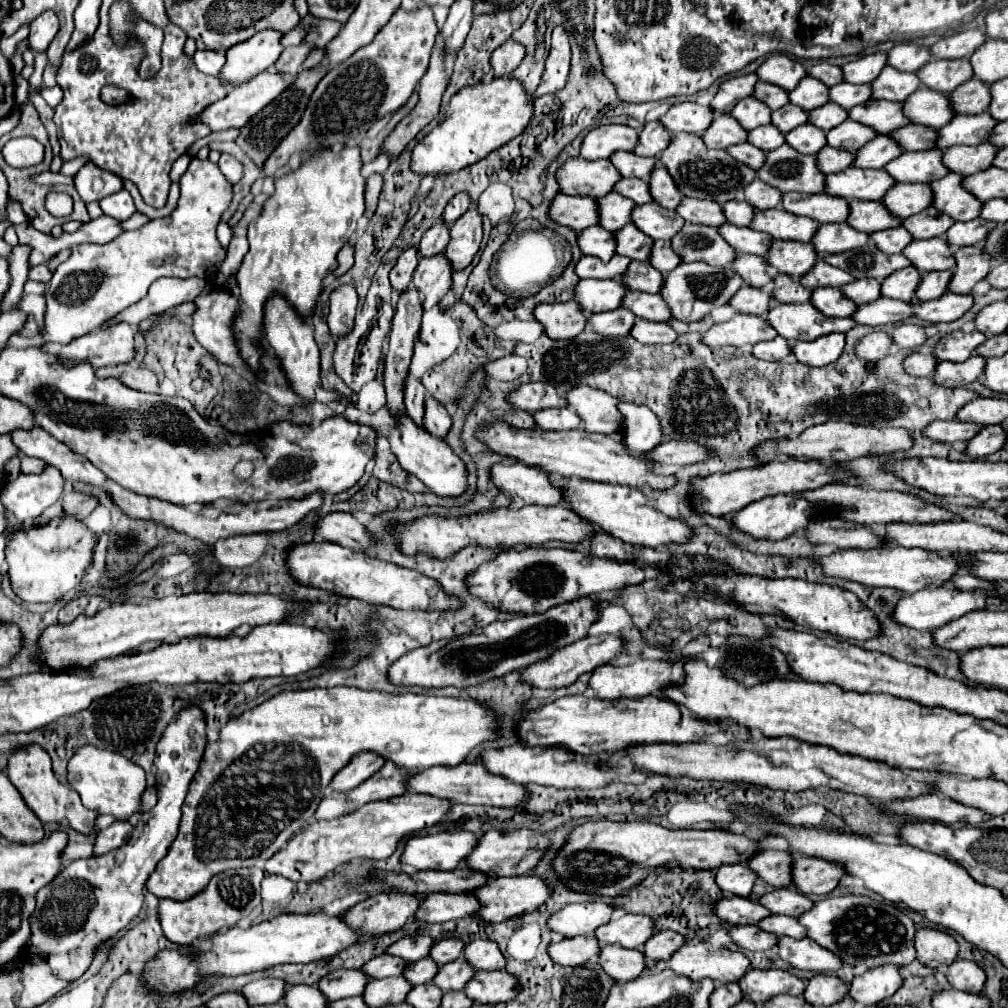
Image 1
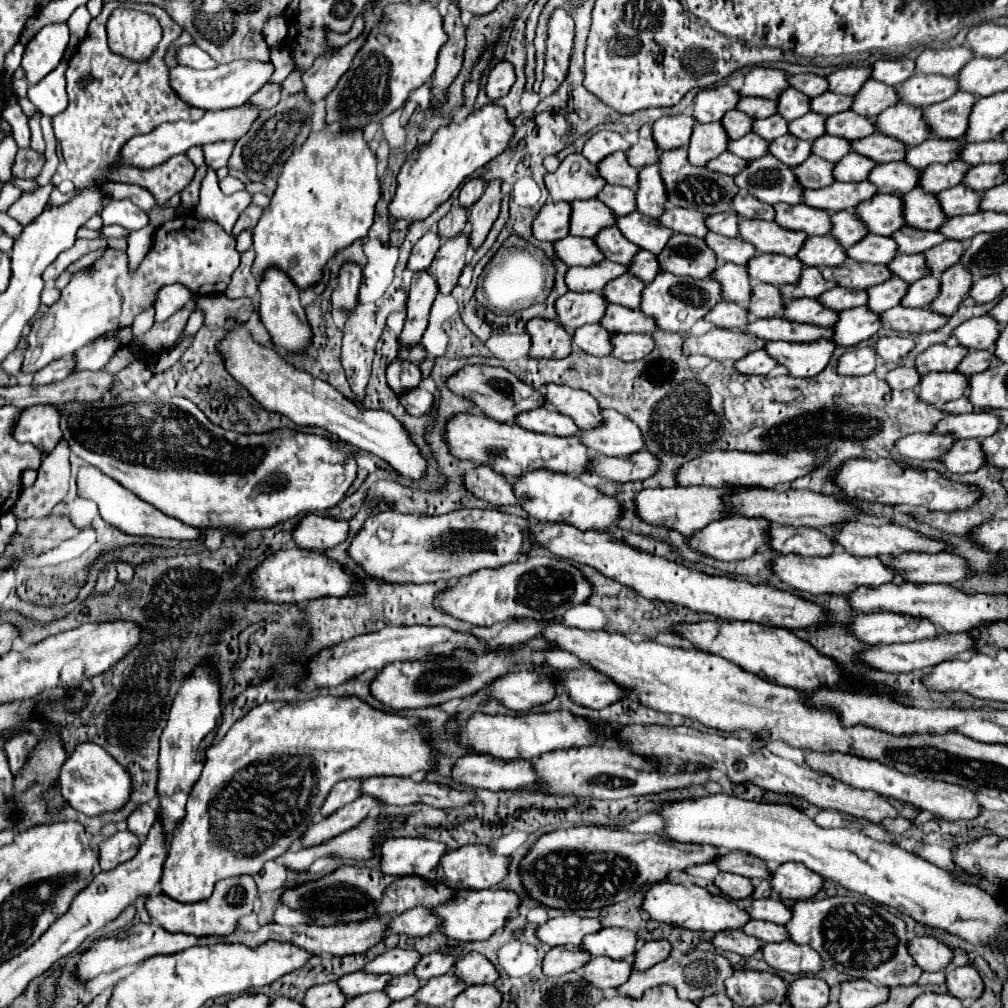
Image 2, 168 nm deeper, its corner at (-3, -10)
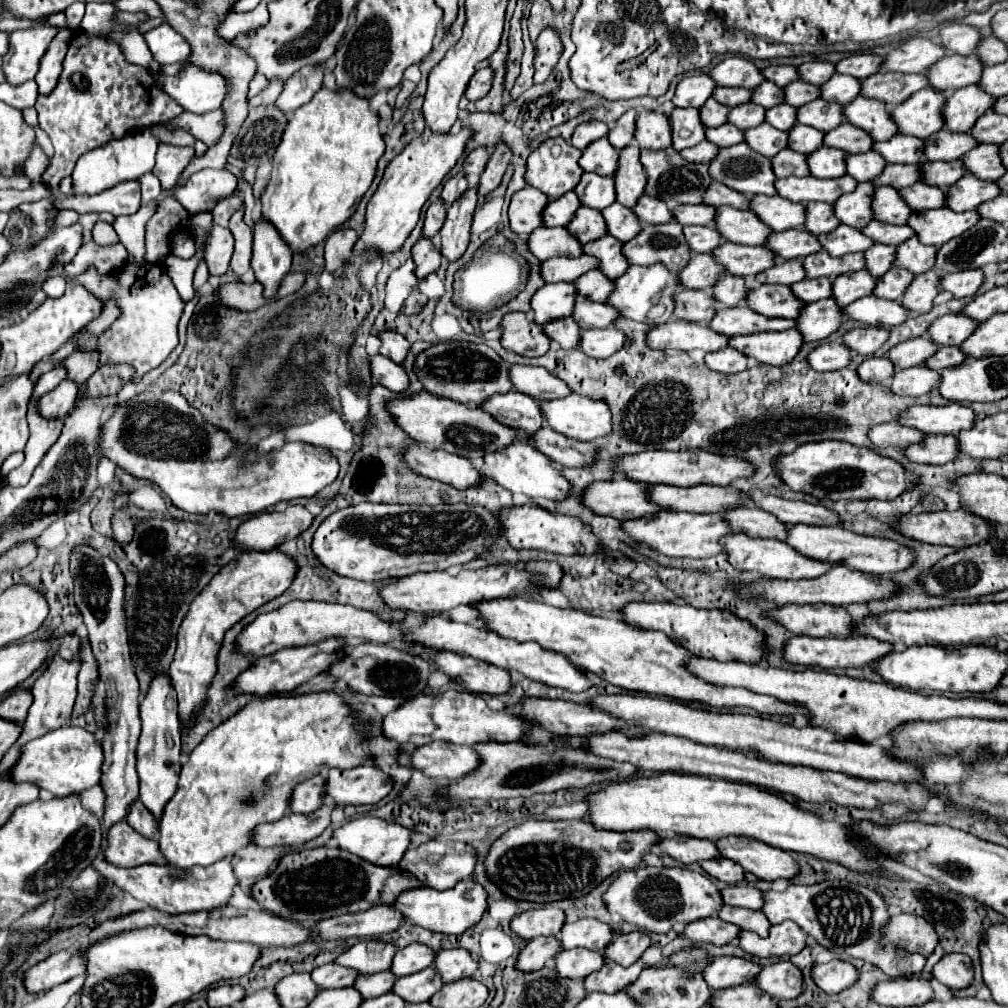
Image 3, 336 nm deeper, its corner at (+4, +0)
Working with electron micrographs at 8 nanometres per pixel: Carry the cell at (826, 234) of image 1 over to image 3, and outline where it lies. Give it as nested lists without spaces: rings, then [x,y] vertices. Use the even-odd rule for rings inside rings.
[[[794,228],[784,232],[774,232],[766,242],[766,248],[770,248],[776,256],[790,260],[790,258],[804,258],[808,254],[820,252],[822,244],[818,236],[814,236],[812,232],[804,228]]]

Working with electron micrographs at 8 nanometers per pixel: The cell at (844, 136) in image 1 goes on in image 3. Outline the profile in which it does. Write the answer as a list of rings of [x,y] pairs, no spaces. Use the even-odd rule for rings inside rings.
[[[796,124],[788,132],[788,146],[792,146],[796,152],[802,154],[812,154],[820,146],[824,146],[824,132],[818,132],[816,128],[808,128],[802,124]]]

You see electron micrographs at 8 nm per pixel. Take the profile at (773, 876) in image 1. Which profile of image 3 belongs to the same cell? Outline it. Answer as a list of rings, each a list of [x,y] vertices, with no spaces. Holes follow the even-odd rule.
[[[664,838],[660,842],[660,848],[676,858],[682,864],[702,862],[706,858],[720,858],[720,852],[712,840],[696,840],[696,838]]]

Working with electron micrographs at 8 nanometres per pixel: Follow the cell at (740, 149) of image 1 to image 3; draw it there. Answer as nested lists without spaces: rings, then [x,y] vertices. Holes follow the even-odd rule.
[[[704,140],[704,142],[700,142],[700,144],[692,146],[692,148],[686,148],[686,150],[682,152],[682,156],[684,156],[686,160],[692,160],[692,162],[710,164],[710,162],[718,156],[718,152],[720,152],[720,148],[718,148],[716,144]]]

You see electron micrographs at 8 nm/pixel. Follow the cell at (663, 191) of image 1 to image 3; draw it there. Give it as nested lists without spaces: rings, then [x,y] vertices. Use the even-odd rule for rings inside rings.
[[[630,144],[620,152],[618,160],[618,172],[614,174],[616,182],[616,200],[628,208],[636,206],[638,198],[644,194],[646,188],[646,172],[640,162],[640,148],[636,144]]]

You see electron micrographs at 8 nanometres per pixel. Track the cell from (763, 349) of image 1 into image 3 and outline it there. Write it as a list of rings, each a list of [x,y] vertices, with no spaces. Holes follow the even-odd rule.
[[[722,348],[718,352],[706,354],[706,364],[708,368],[716,370],[716,372],[724,372],[724,374],[732,374],[732,372],[742,372],[746,370],[746,360],[748,356],[744,356],[742,352],[738,352],[736,348]]]

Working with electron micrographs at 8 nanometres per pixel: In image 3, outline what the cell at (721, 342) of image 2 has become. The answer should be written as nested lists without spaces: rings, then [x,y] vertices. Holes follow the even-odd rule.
[[[674,320],[668,324],[660,324],[652,328],[648,334],[648,346],[656,350],[666,348],[680,348],[680,350],[694,350],[700,348],[704,352],[716,352],[728,346],[728,336],[714,332],[708,326],[700,326],[696,322],[686,320]]]

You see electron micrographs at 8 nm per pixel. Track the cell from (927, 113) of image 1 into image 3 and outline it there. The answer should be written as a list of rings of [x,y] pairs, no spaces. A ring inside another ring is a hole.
[[[858,96],[852,104],[844,106],[844,116],[854,126],[866,130],[874,140],[890,140],[898,134],[896,122],[882,100]]]

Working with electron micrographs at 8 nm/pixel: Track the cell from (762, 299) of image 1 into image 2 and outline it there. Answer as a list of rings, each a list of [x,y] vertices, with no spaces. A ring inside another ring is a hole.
[[[719,300],[715,310],[705,314],[705,320],[715,324],[717,328],[727,328],[727,330],[743,330],[743,326],[749,322],[747,310],[735,302]]]

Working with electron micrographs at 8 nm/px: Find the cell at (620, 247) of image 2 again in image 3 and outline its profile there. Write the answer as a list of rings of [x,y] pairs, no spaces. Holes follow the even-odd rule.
[[[582,206],[566,228],[572,234],[576,234],[576,238],[582,244],[600,240],[600,238],[604,238],[608,234],[608,228],[606,228],[606,222],[604,222],[602,214],[598,210],[594,210],[594,208],[588,208],[588,206]]]

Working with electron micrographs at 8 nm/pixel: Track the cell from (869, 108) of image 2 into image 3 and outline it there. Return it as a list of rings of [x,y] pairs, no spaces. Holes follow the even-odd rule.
[[[836,74],[832,76],[832,80],[828,80],[828,84],[822,84],[822,98],[828,102],[838,102],[842,106],[856,100],[858,94],[860,94],[860,80],[856,80],[854,76]]]

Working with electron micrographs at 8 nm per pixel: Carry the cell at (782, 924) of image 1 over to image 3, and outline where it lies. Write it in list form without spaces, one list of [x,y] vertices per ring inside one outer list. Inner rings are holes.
[[[726,906],[726,908],[720,908],[718,918],[726,920],[730,924],[736,924],[742,930],[752,930],[752,932],[758,932],[760,936],[768,936],[770,922],[768,922],[768,918],[764,916],[762,910],[748,910],[748,908]]]

